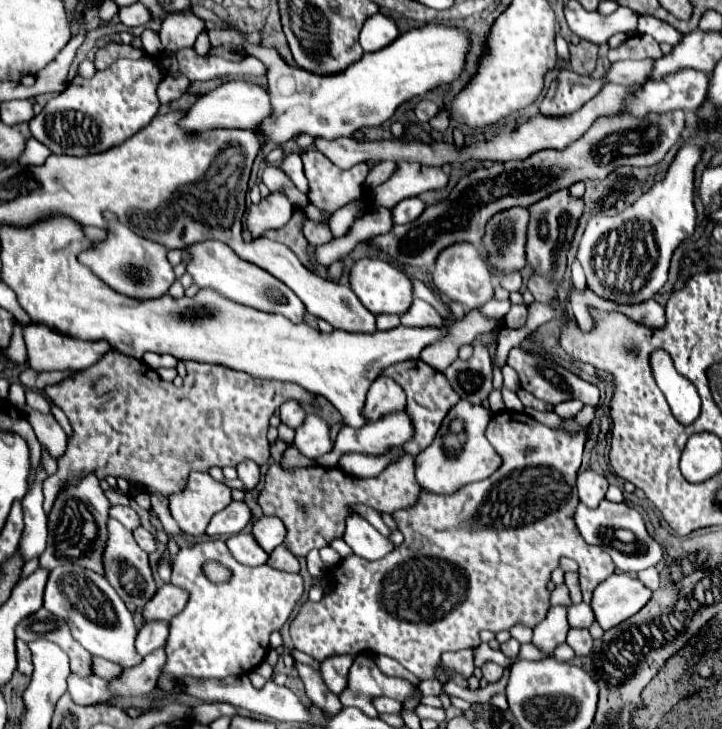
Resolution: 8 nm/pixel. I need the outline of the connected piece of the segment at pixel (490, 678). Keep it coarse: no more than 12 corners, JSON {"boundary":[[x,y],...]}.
{"boundary":[[495,663],[483,665],[483,679],[495,683],[503,677],[503,669]]}

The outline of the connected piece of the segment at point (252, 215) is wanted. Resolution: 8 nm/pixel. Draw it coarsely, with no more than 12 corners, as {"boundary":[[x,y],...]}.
{"boundary":[[271,193],[247,213],[247,231],[259,239],[283,227],[293,213],[287,197]]}

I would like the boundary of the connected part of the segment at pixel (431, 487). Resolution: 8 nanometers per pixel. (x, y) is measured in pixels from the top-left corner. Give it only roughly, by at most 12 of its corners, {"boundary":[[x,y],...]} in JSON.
{"boundary":[[459,401],[415,457],[423,491],[449,495],[501,467],[491,411]]}

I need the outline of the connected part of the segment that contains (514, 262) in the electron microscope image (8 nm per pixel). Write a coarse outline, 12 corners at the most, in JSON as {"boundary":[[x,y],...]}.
{"boundary":[[527,207],[489,219],[483,243],[493,267],[525,267]]}

